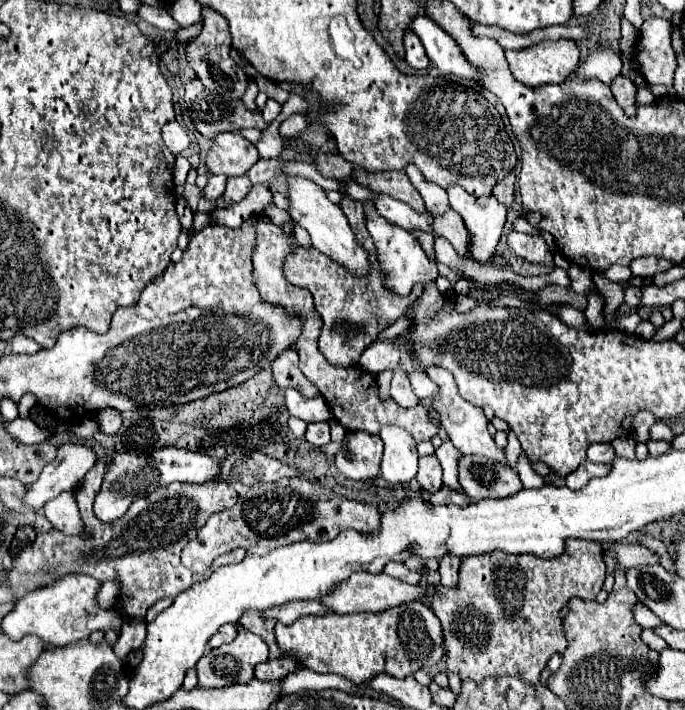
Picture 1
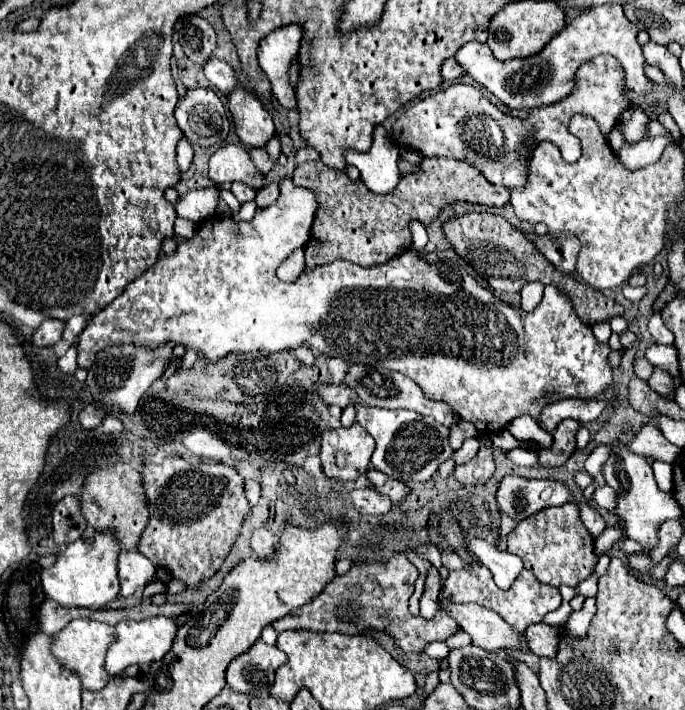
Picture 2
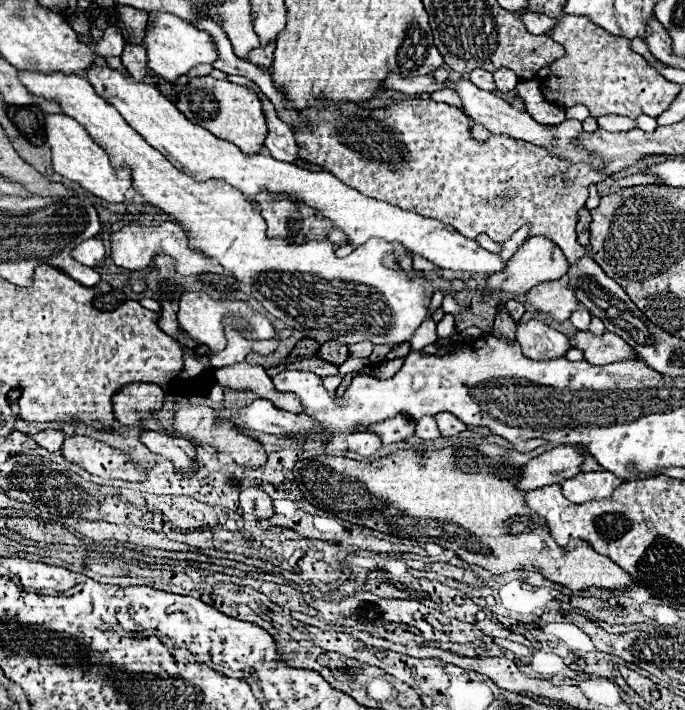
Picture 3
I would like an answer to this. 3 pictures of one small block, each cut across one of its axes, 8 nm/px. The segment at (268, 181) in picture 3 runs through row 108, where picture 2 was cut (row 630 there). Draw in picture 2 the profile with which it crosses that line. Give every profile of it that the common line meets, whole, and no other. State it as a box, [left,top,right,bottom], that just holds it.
[106,616,178,676]

